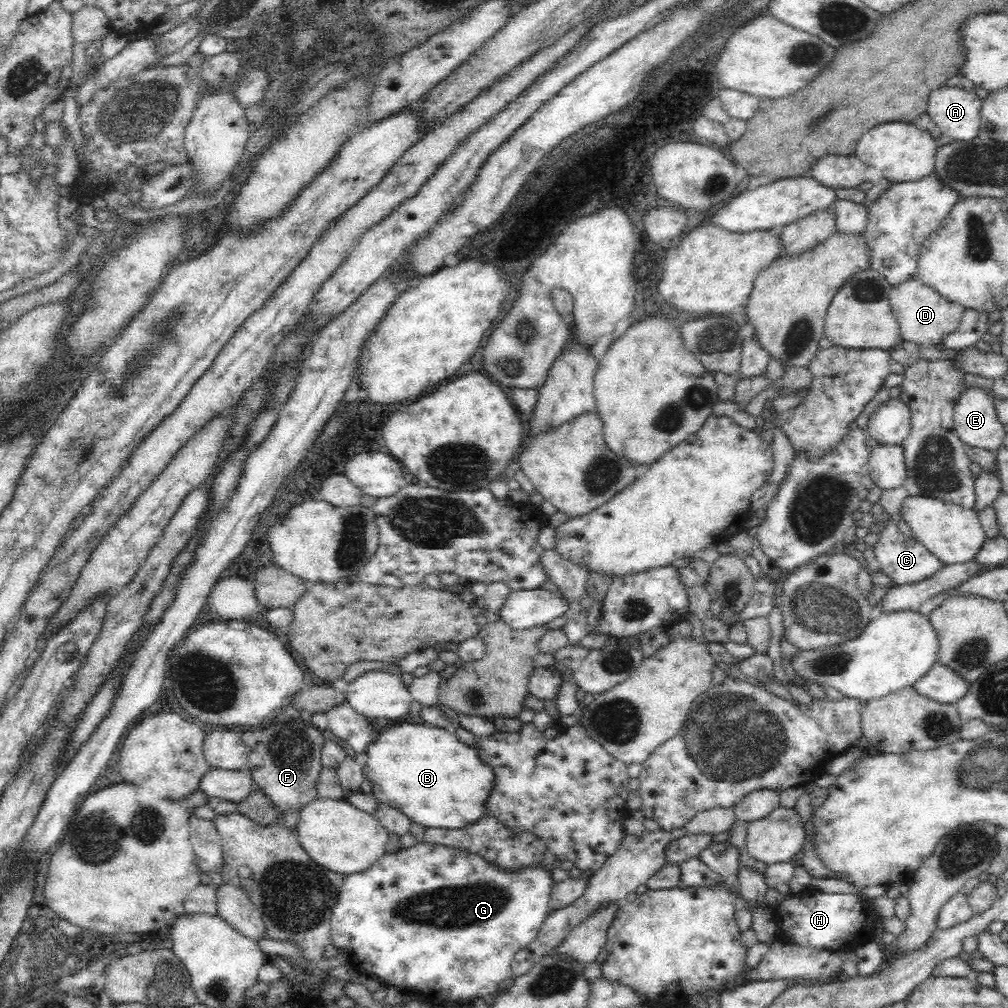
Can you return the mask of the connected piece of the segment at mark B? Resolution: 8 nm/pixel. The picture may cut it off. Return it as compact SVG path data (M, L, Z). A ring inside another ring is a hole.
M407 720L406 722L401 722L388 728L386 727L384 732L379 732L377 737L366 747L365 753L368 760L364 764L364 770L366 771L366 778L371 782L373 795L379 802L383 802L386 806L405 814L412 822L417 822L428 828L459 829L475 823L479 818L485 816L485 802L490 791L493 789L495 777L494 773L492 773L492 767L482 763L482 759L478 758L474 747L460 742L456 735L448 733L443 728L426 723L410 723Z

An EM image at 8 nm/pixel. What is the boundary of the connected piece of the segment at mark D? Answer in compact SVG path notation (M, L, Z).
M918 275L895 285L890 291L889 303L899 324L900 338L920 346L939 346L945 336L958 328L965 309L922 283Z

